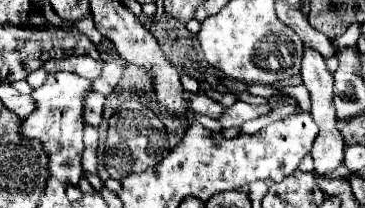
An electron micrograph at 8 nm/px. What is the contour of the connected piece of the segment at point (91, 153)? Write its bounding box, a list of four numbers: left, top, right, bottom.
[81,123,98,175]

